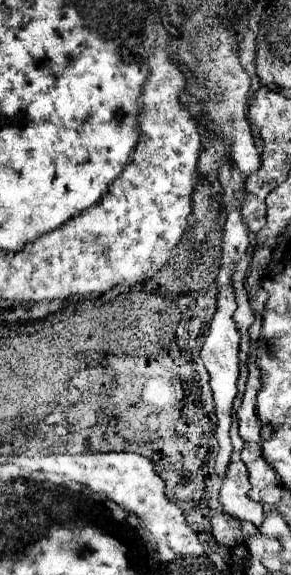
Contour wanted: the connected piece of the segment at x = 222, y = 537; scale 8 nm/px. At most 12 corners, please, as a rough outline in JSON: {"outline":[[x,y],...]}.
{"outline":[[227,514],[211,518],[211,532],[229,548],[243,542],[241,522]]}

